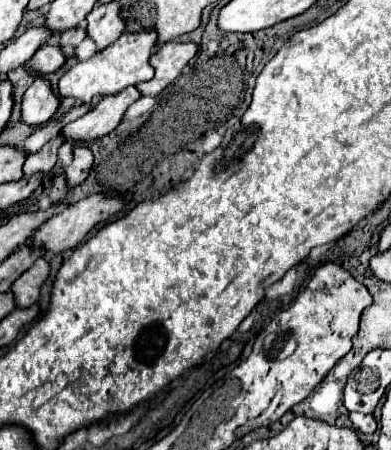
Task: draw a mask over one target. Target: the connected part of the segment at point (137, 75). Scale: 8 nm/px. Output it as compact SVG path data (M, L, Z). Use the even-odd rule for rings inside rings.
M123 32L111 46L97 52L85 62L77 62L71 70L67 70L59 80L59 94L61 98L75 98L81 104L91 104L95 96L105 98L119 94L121 90L135 86L139 82L153 78L153 68L149 66L149 58L157 44L157 34L153 32Z

